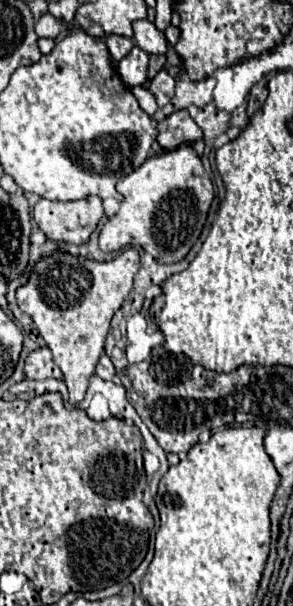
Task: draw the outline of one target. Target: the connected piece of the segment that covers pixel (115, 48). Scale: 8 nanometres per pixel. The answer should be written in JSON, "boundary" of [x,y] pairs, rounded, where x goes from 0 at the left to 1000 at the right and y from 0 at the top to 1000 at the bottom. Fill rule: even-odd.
{"boundary":[[[379,56],[372,63],[358,63],[358,73],[372,76],[372,86],[379,86],[379,92],[406,102],[420,92],[433,92],[440,86],[447,86],[447,79],[454,79],[454,69],[440,66],[440,63],[427,63],[427,59],[392,59],[392,56]]]}

